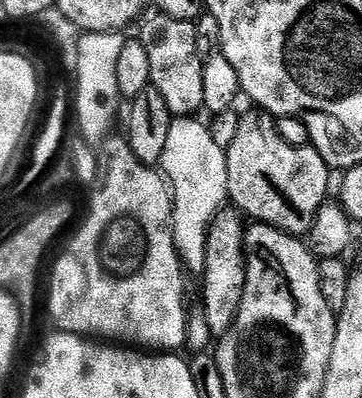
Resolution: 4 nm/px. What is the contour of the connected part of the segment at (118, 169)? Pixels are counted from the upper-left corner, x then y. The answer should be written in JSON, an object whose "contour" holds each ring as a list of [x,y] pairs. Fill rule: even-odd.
{"contour":[[[113,145],[113,165],[109,165],[109,181],[105,181],[105,193],[97,198],[97,205],[88,202],[89,218],[81,225],[81,230],[69,241],[65,254],[53,265],[53,282],[49,285],[49,313],[53,316],[56,328],[62,333],[75,333],[86,339],[104,339],[109,343],[124,343],[141,351],[177,351],[187,341],[187,308],[185,309],[186,270],[178,257],[173,241],[173,202],[174,195],[170,184],[154,166],[145,165],[126,145]]]}

